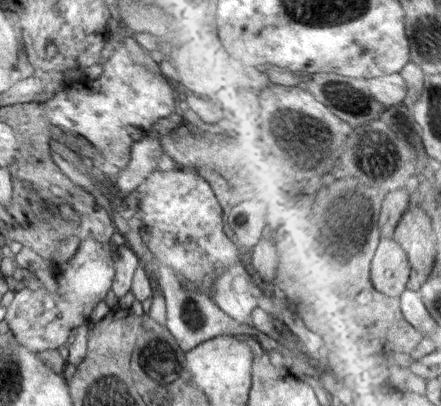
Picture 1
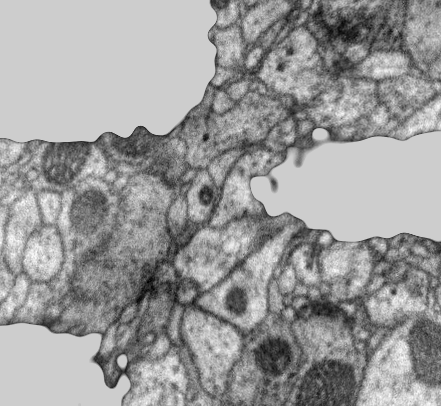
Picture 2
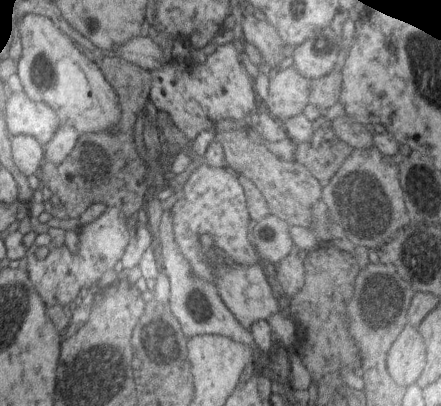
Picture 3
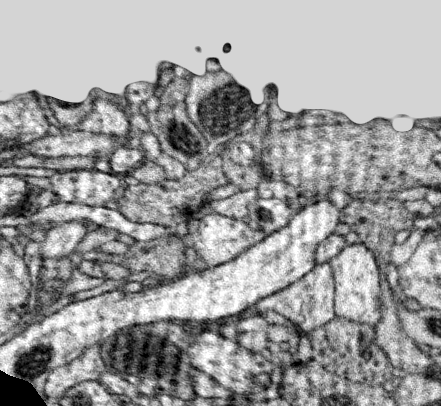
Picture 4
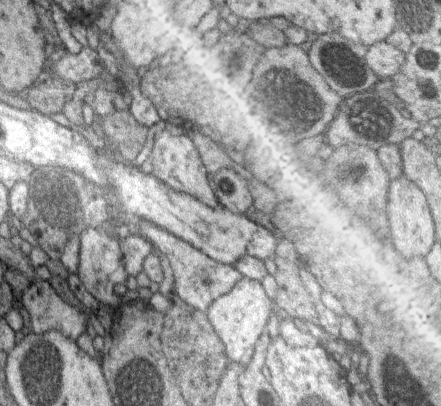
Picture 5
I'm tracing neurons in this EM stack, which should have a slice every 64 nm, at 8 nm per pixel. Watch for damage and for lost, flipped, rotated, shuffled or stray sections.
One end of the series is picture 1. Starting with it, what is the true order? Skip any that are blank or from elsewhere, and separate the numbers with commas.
1, 3, 2, 5, 4

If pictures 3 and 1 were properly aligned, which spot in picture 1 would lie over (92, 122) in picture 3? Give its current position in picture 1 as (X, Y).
(12, 160)

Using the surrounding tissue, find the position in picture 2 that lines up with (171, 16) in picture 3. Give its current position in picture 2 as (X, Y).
(378, 16)

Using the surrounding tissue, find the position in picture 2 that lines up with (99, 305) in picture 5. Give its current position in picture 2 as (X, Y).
(351, 300)

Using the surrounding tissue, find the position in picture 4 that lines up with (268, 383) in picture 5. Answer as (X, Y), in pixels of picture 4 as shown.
(418, 310)

